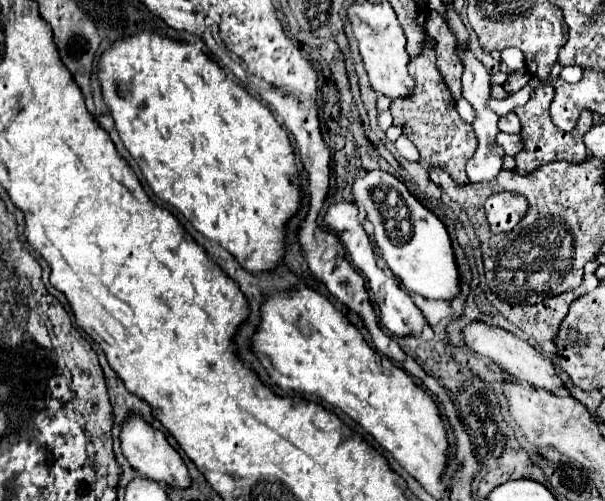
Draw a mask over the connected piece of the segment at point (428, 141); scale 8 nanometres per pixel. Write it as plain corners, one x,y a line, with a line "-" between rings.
427,38
423,54
417,58
411,58
409,74
415,78
415,90
413,90
413,96
409,98
393,100
391,104
393,124
399,124
403,128
403,136
407,136
417,146
417,150
421,152
419,164
423,168
447,170
455,182
469,184
467,174
465,174
465,164
471,158
471,154
475,154
477,138
471,124
463,122
455,110
453,96
449,94
443,82
443,76
437,70
431,38

